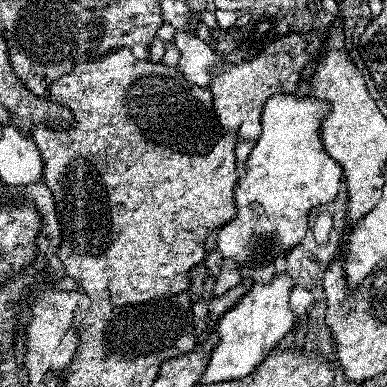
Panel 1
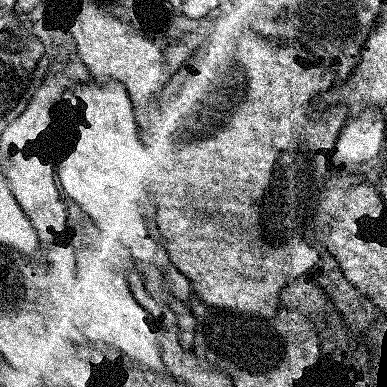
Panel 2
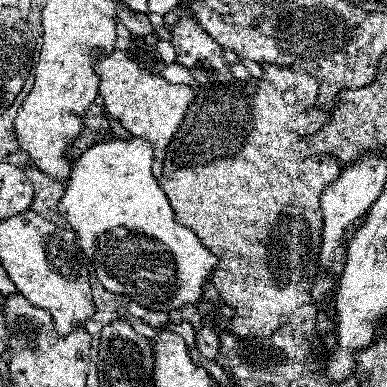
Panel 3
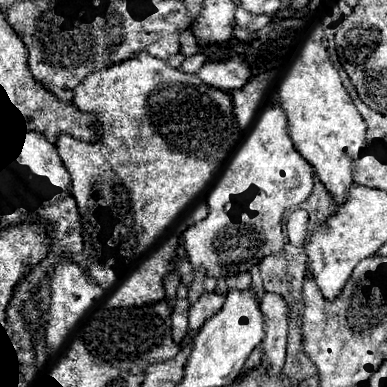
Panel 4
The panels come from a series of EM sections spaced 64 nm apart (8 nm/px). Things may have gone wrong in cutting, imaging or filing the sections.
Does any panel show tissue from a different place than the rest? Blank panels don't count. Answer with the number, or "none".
none

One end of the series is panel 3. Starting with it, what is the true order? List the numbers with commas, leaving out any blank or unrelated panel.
3, 4, 1, 2

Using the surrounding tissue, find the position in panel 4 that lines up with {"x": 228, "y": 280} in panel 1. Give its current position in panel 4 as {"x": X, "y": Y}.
{"x": 206, "y": 281}

